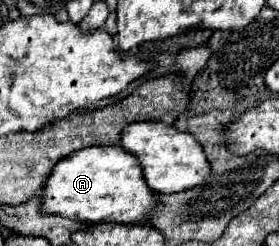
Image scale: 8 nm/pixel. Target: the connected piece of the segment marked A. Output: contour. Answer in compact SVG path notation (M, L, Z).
M120 145L74 151L62 163L54 165L42 187L40 213L44 215L60 215L88 223L144 223L158 209L160 205L156 203L156 195L146 187L138 159L122 151Z

